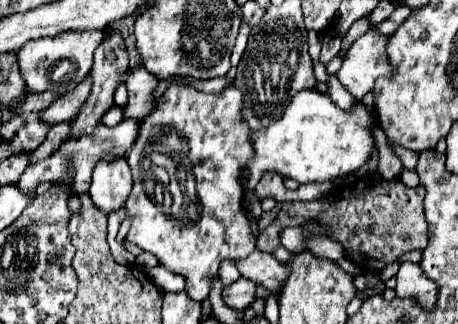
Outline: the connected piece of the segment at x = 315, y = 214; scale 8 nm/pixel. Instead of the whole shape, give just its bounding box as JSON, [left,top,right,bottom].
[259,179,427,271]

